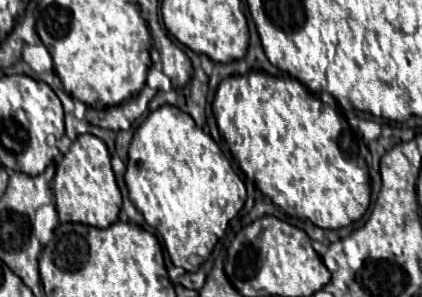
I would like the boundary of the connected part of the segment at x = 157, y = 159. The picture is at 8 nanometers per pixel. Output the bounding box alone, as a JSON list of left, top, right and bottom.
[124,104,246,272]

